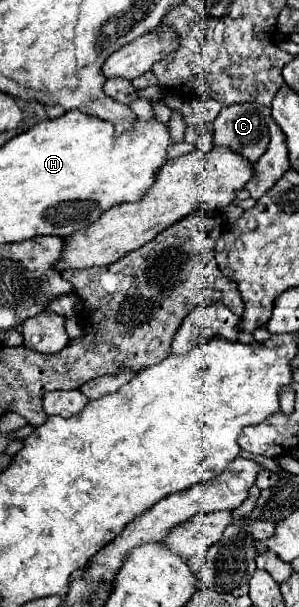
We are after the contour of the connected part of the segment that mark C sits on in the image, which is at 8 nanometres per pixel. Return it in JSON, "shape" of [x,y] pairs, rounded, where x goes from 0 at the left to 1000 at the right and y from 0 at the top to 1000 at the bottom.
{"shape":[[[856,171],[756,175],[716,198],[716,241],[763,241],[856,270],[903,234],[896,198],[903,178]]]}

